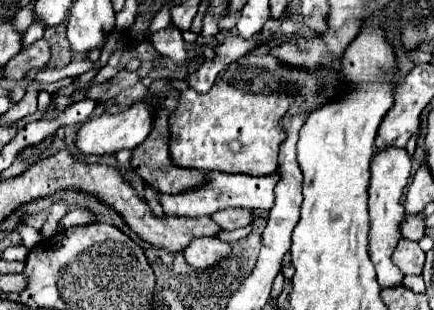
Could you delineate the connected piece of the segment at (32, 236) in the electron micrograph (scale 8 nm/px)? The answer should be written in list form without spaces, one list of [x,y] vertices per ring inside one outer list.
[[[20,221],[17,225],[17,231],[22,238],[23,245],[29,250],[36,247],[42,241],[40,233],[34,228],[26,225],[23,221]]]

